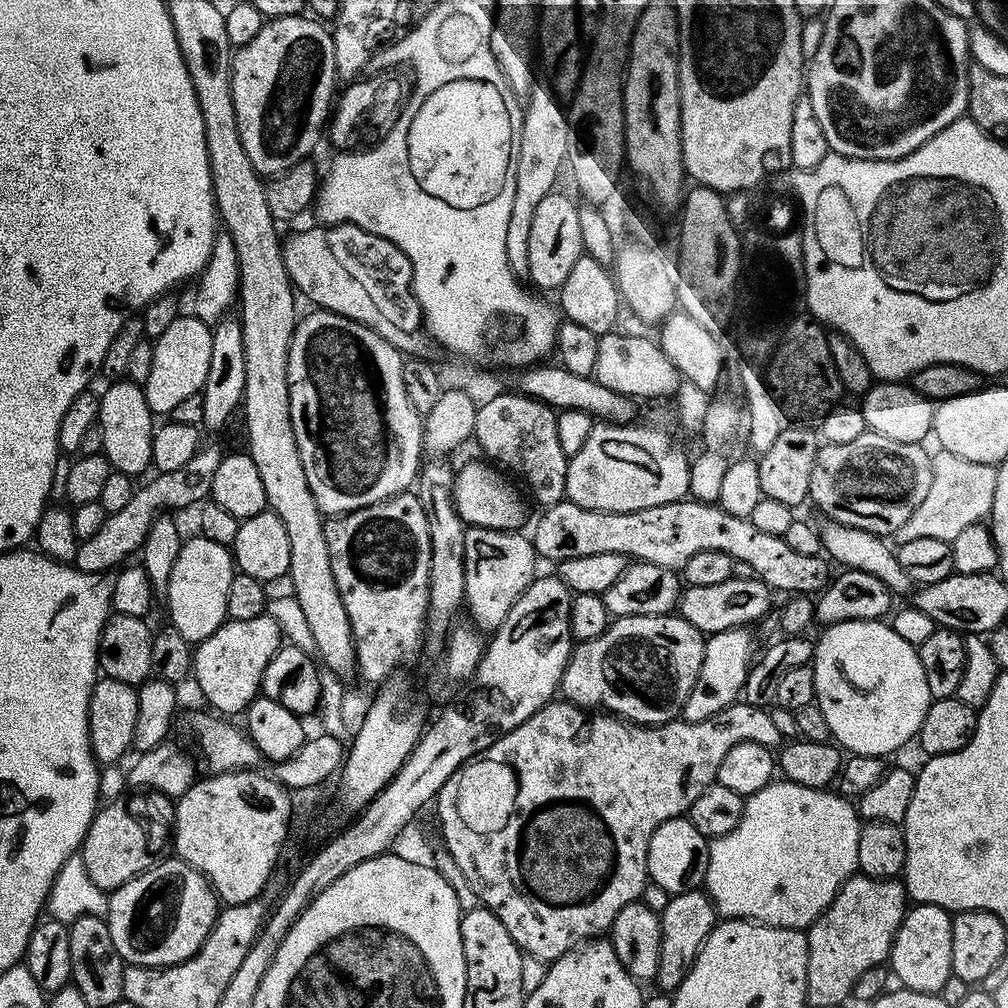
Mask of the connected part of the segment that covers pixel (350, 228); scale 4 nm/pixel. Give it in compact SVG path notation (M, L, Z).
M318 224L315 227L296 232L288 238L286 236L281 243L283 264L286 266L287 274L291 279L295 291L303 299L304 297L308 298L314 303L312 305L323 311L342 314L344 317L348 317L374 330L402 354L416 358L425 357L428 354L428 344L430 345L429 337L421 331L414 333L405 332L390 323L382 315L381 311L379 311L379 307L372 304L371 297L369 297L360 282L356 278L352 278L350 273L344 270L343 266L339 265L333 253L331 253L331 250L334 250L334 248L331 248L332 246L356 246L356 244L360 248L364 248L364 250L378 250L378 260L386 260L386 264L388 264L386 270L392 272L392 270L398 268L400 262L406 264L404 262L405 258L396 256L396 252L394 252L397 245L393 243L388 246L388 239L376 242L374 238L362 236L360 234L361 228L356 224Z

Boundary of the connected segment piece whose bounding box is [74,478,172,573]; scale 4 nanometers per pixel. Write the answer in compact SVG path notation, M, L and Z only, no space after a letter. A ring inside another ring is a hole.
M156 478L152 480L145 488L137 487L133 491L130 502L123 510L110 512L106 522L102 522L102 530L94 534L94 538L86 538L79 541L76 549L76 563L74 565L78 570L83 572L109 572L119 569L127 556L132 556L141 551L144 546L144 539L149 530L152 529L152 523L157 516L165 511L168 499L172 496L171 479Z

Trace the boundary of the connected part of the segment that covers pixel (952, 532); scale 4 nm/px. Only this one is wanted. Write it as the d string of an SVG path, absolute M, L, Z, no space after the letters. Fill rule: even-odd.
M941 451L939 455L940 457L937 455L934 460L932 489L926 498L924 508L932 508L932 520L936 523L930 528L931 535L951 542L956 539L960 529L981 523L982 518L991 513L996 489L996 468L991 464L966 462L966 458L958 458L946 451Z

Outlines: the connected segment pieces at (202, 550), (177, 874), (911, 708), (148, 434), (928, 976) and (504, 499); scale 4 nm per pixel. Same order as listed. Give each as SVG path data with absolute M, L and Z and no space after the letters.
M193 534L192 537L185 539L180 545L180 553L174 562L174 570L170 570L170 582L166 589L168 596L168 616L171 627L182 634L189 642L199 642L210 638L214 630L218 630L228 619L226 602L228 595L232 593L232 577L234 575L234 556L230 551L229 545L210 542L210 538Z
M171 858L153 863L140 876L118 886L108 898L108 915L106 917L114 947L124 959L125 965L138 968L169 968L171 964L181 964L199 952L206 938L216 927L218 915L218 897L207 878L185 860Z
M851 620L825 627L813 649L815 703L830 725L831 737L845 751L857 756L887 757L919 735L926 710L931 704L929 686L915 645L903 641L889 623L879 620Z
M127 378L117 379L109 383L105 392L99 393L100 415L100 444L102 455L108 459L113 469L127 476L139 478L144 471L149 471L152 462L152 433L154 431L154 413L146 402L143 387L133 384Z
M913 903L905 912L902 922L898 926L898 934L892 943L890 953L890 972L896 976L901 985L910 990L919 992L934 992L940 994L946 980L952 975L952 963L950 962L950 934L952 933L953 913L947 912L944 908L939 908L933 904Z
M472 460L469 464L462 465L460 472L458 468L455 473L452 482L452 501L456 503L460 519L465 525L473 528L493 528L499 532L523 529L525 497L521 489L499 467L480 460Z

